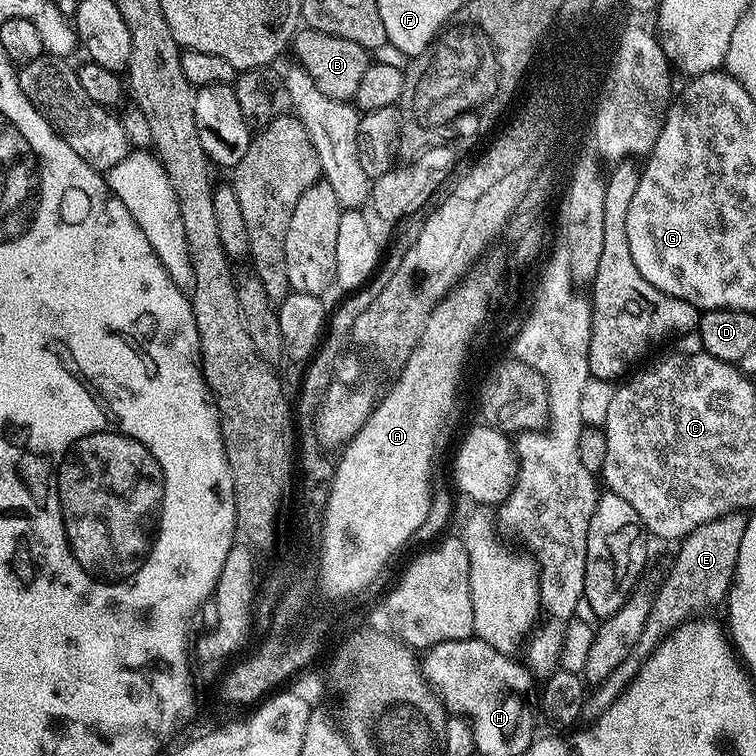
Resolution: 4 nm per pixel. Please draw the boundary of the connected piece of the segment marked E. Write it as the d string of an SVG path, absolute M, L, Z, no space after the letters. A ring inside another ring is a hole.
M744 510L726 512L698 526L679 541L676 561L673 562L664 585L655 589L652 609L646 618L642 634L638 634L638 642L632 647L630 654L626 654L626 658L622 658L622 662L614 666L612 673L587 693L582 715L585 721L591 722L599 718L628 689L641 666L650 659L663 640L667 640L684 624L707 617L711 613L708 611L719 600L721 603L727 597L732 575L736 573L738 546L742 546L742 534L746 534L748 517L749 513Z

